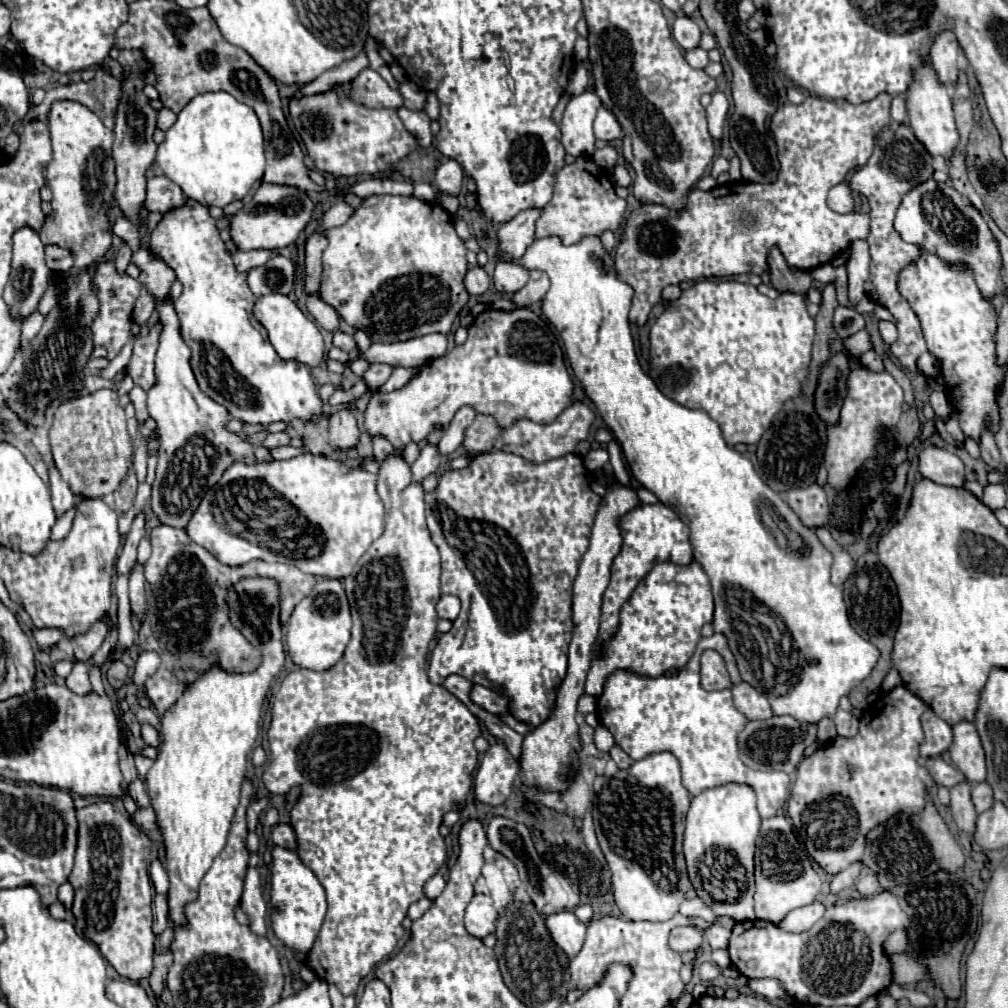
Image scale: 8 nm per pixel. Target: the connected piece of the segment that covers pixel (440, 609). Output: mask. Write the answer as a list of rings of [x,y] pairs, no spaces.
[[[442,596],[440,602],[436,604],[436,612],[438,612],[438,618],[456,620],[460,612],[460,600],[456,596]]]

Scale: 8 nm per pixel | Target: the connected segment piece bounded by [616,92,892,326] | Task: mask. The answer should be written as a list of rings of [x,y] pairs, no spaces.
[[[882,92],[870,102],[850,104],[846,100],[824,100],[818,96],[808,96],[800,106],[784,104],[774,114],[770,130],[778,144],[778,160],[782,164],[778,180],[774,184],[751,182],[728,182],[720,184],[708,192],[694,188],[688,194],[688,206],[682,210],[672,210],[662,204],[642,204],[630,212],[624,226],[624,238],[616,248],[616,268],[622,280],[634,288],[634,300],[630,308],[630,322],[644,326],[646,318],[656,302],[660,302],[660,292],[668,284],[680,284],[684,280],[698,278],[724,278],[736,274],[768,274],[768,252],[778,246],[784,260],[794,270],[810,272],[822,264],[834,260],[834,254],[844,252],[854,240],[864,240],[870,232],[870,216],[862,213],[836,214],[826,206],[828,190],[842,182],[844,174],[872,156],[874,136],[890,124],[890,100],[892,96]]]

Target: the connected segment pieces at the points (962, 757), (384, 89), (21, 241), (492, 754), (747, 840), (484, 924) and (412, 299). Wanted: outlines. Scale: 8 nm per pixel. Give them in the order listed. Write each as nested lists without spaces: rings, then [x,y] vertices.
[[[962,720],[956,726],[952,726],[952,732],[954,732],[954,740],[952,746],[948,748],[952,762],[966,774],[970,784],[978,784],[986,780],[984,750],[974,724]]]
[[[372,68],[362,70],[350,82],[350,100],[368,108],[400,108],[402,96],[392,90],[386,80]]]
[[[24,226],[14,234],[14,258],[12,258],[12,274],[8,284],[4,286],[2,298],[6,302],[6,306],[10,308],[10,316],[14,320],[26,320],[30,314],[34,314],[38,310],[38,302],[42,298],[42,294],[48,288],[48,276],[50,276],[50,268],[46,266],[44,260],[44,244],[38,236],[38,232],[34,232],[32,228]]]
[[[494,744],[482,756],[474,776],[474,798],[488,806],[500,806],[512,792],[518,778],[518,762],[506,752],[504,744]]]
[[[724,784],[718,788],[710,788],[698,796],[692,798],[688,816],[686,816],[684,830],[684,856],[686,860],[688,876],[692,886],[698,890],[698,896],[718,914],[730,914],[736,922],[742,920],[754,920],[754,910],[722,910],[714,906],[712,896],[702,888],[702,880],[698,876],[698,862],[706,850],[724,848],[736,856],[736,860],[746,868],[746,872],[754,874],[754,848],[760,830],[760,816],[756,810],[756,796],[752,788],[746,788],[744,784]]]
[[[476,894],[466,908],[464,926],[472,936],[484,938],[494,932],[496,918],[498,918],[498,912],[492,906],[492,898],[486,894]]]
[[[376,194],[376,196],[370,196],[370,198],[364,198],[362,204],[354,210],[354,214],[348,218],[346,224],[342,226],[336,226],[336,228],[330,228],[326,232],[328,236],[328,248],[324,250],[322,254],[322,298],[324,302],[328,302],[332,308],[336,308],[336,312],[344,318],[346,324],[352,324],[360,330],[366,330],[368,336],[372,338],[372,342],[400,342],[400,340],[410,340],[410,338],[418,338],[418,336],[424,336],[424,334],[430,334],[430,332],[442,332],[442,334],[448,334],[456,316],[460,314],[460,310],[466,306],[468,302],[468,292],[464,288],[464,276],[468,272],[468,260],[466,260],[466,246],[464,242],[458,238],[456,230],[454,230],[454,220],[452,216],[440,206],[440,204],[428,204],[428,202],[422,202],[414,196],[388,196],[388,194]]]

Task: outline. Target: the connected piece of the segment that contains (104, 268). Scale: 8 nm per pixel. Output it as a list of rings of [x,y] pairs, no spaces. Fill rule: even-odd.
[[[114,260],[102,262],[98,266],[94,278],[92,278],[92,290],[96,292],[98,302],[100,302],[100,312],[92,322],[92,342],[94,342],[94,346],[104,346],[108,350],[108,354],[106,354],[108,360],[112,360],[122,350],[122,346],[132,338],[132,334],[130,334],[130,328],[132,328],[130,314],[134,310],[140,288],[142,288],[142,284],[138,282],[138,278],[132,278],[126,272],[124,274],[116,272]]]

